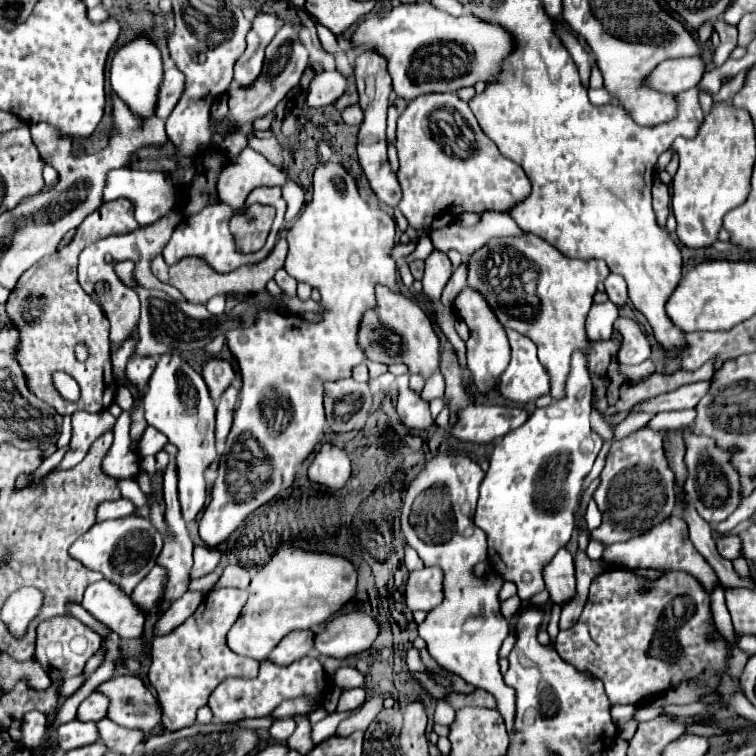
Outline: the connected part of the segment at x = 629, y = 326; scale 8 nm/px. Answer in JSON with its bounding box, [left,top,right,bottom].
[615,319,651,365]

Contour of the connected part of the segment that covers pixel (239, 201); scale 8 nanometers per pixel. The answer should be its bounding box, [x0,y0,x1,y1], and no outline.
[219,147,285,215]

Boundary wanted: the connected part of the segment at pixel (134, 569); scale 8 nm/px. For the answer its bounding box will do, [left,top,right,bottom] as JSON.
[69,517,163,593]

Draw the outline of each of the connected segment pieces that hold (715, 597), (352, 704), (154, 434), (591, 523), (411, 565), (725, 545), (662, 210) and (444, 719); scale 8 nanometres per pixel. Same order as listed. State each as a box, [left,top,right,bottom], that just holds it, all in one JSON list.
[[710,582,734,642],[337,687,365,711],[141,427,165,455],[585,499,601,529],[403,541,425,571],[716,535,742,561],[653,179,669,229],[435,701,455,725]]

